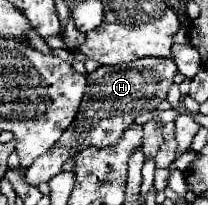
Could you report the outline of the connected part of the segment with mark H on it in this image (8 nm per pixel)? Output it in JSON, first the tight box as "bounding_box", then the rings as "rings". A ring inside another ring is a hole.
{"bounding_box":[26,58,178,186],"rings":[[[138,58],[136,62],[128,62],[124,66],[100,66],[98,70],[88,74],[88,86],[80,104],[80,110],[74,118],[74,122],[64,130],[60,140],[48,150],[48,154],[42,154],[32,162],[32,166],[26,170],[26,178],[32,186],[38,186],[40,182],[48,182],[52,176],[56,176],[62,168],[62,164],[76,156],[80,150],[88,146],[96,148],[110,148],[114,146],[124,130],[134,122],[136,116],[142,112],[152,112],[158,108],[162,100],[166,100],[168,88],[172,84],[172,78],[176,76],[178,68],[172,58]]]}

